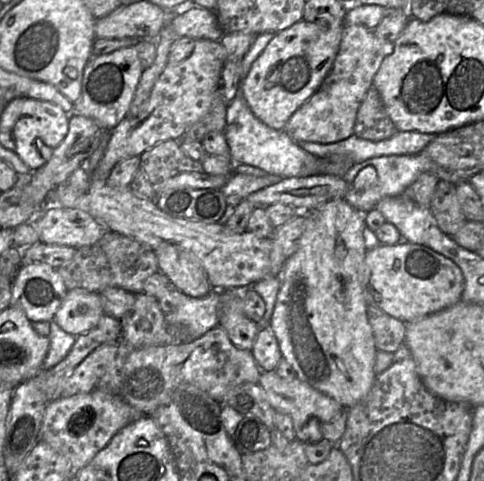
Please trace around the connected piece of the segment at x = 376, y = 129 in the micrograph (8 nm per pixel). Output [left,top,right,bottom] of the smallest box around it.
[354,86,397,141]

